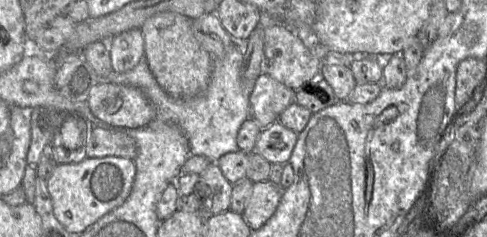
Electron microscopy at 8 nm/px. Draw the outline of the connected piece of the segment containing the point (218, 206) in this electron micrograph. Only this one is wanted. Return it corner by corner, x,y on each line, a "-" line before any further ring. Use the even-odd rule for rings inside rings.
216,162
199,174
199,181
195,186
195,193
201,200
202,210
206,215
219,214
230,209
231,184
222,174

